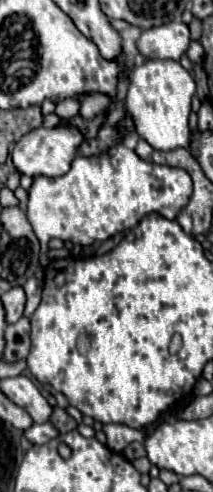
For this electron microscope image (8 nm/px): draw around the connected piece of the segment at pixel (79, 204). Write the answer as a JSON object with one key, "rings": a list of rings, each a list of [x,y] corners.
{"rings":[[[114,144],[96,156],[78,154],[68,174],[58,178],[38,176],[28,190],[28,220],[40,240],[40,265],[48,265],[48,243],[52,238],[88,246],[134,228],[138,218],[148,212],[176,218],[186,206],[186,198],[190,198],[190,190],[192,180],[184,170],[146,162],[124,144]]]}

